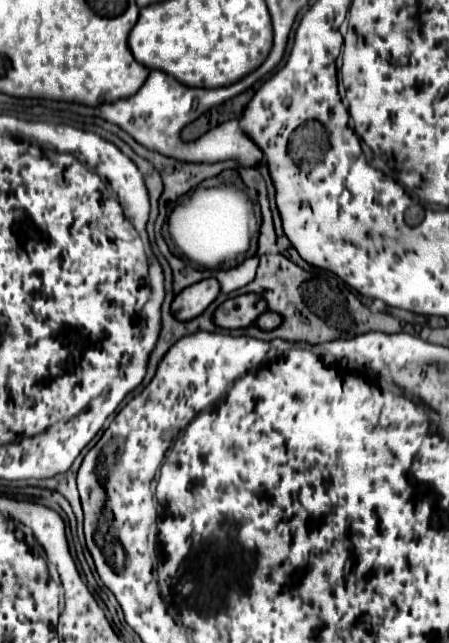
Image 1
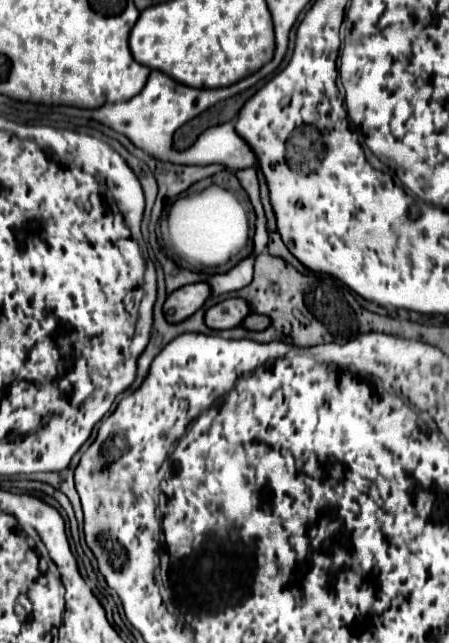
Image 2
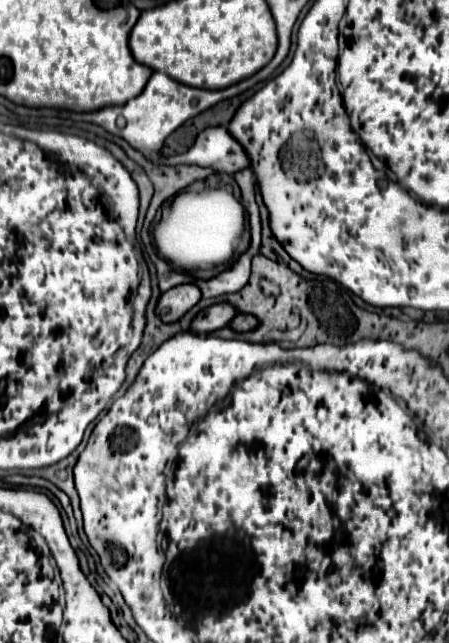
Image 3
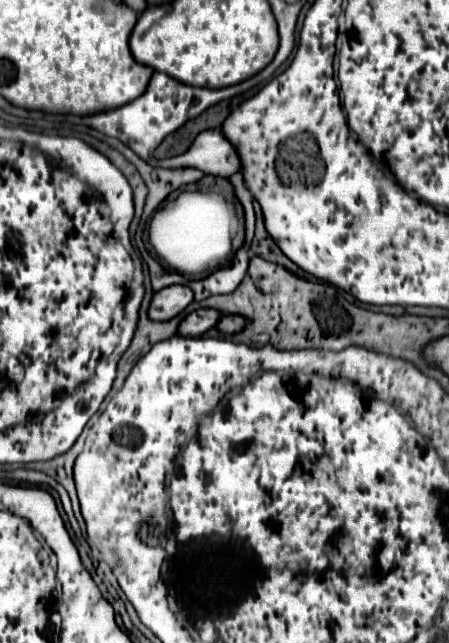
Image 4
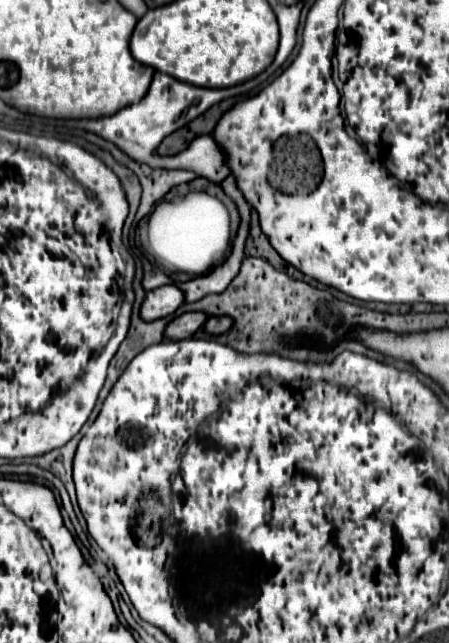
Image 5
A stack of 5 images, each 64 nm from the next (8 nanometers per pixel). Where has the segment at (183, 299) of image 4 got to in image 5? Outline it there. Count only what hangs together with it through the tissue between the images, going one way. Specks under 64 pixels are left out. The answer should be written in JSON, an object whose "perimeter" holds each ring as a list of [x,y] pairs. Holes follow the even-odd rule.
{"perimeter":[[[160,286],[156,290],[146,292],[144,302],[140,306],[142,320],[156,320],[164,318],[176,312],[176,308],[182,304],[182,290],[176,286]]]}

